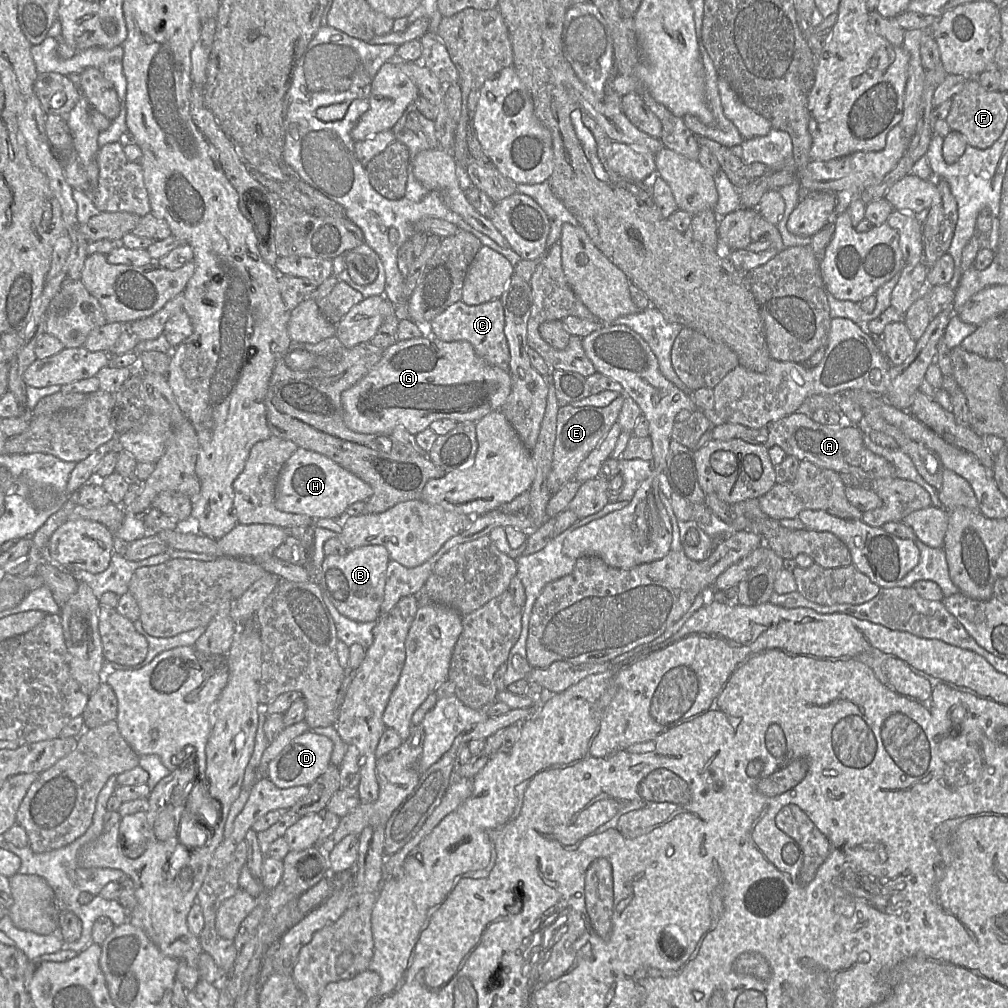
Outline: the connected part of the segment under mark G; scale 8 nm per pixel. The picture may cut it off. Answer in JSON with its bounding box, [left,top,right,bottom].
[341,333,510,436]

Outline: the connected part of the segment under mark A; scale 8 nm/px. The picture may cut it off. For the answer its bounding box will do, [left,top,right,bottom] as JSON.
[712,410,895,481]

